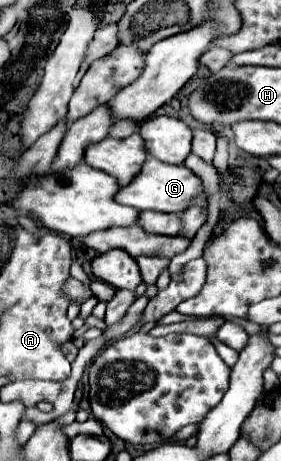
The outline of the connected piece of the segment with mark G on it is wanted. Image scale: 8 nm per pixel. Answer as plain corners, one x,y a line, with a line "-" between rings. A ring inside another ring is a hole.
148,157
138,177
120,189
116,195
116,201
122,205
136,207
138,211
162,211
162,213
184,213
190,205
194,205
194,199
202,193
202,181
192,173
186,165
168,165
162,161
156,161
154,157

